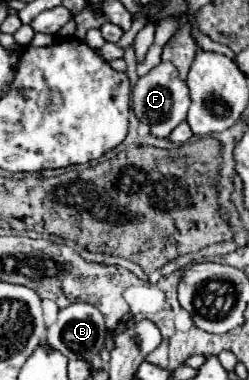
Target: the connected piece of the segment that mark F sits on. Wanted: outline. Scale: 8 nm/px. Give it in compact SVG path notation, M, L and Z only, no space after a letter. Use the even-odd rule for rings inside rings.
M160 63L154 67L150 73L138 79L134 91L132 91L132 109L136 117L150 127L150 133L166 139L176 125L180 125L186 119L190 107L190 97L188 97L188 87L186 83L178 77L178 71L172 63Z

